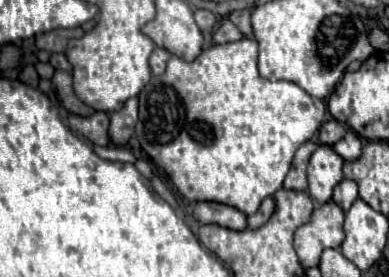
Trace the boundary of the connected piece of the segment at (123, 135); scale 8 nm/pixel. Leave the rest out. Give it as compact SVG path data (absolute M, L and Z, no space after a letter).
M132 98L124 104L120 112L110 114L110 140L116 146L126 146L130 136L134 134L134 126L138 120L138 100Z

